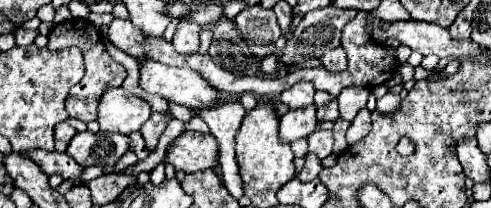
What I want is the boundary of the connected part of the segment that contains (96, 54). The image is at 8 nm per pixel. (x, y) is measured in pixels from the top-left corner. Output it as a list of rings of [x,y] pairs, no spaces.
[[[66,20],[62,24],[56,24],[48,36],[48,48],[50,50],[64,50],[64,48],[72,48],[72,46],[78,46],[84,54],[84,62],[86,62],[86,74],[84,78],[70,88],[70,94],[66,98],[66,110],[72,118],[80,118],[84,122],[90,122],[90,120],[96,120],[98,116],[98,102],[100,102],[100,96],[110,90],[110,88],[118,88],[122,86],[124,78],[126,78],[126,68],[118,62],[114,62],[102,42],[102,36],[100,36],[100,30],[88,22],[88,20]]]

